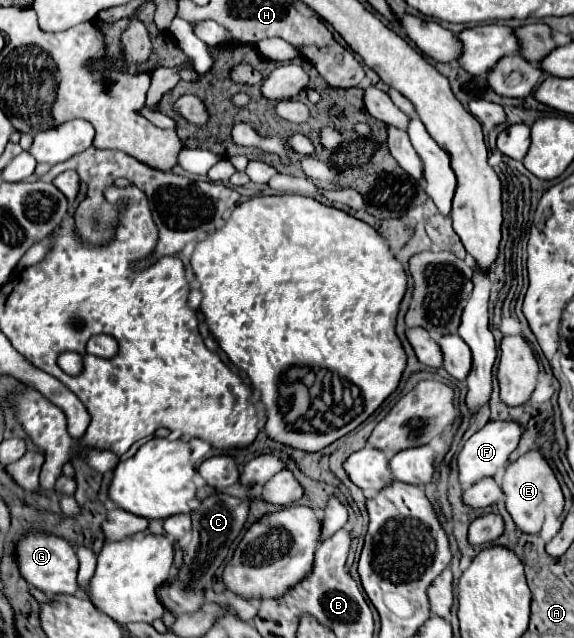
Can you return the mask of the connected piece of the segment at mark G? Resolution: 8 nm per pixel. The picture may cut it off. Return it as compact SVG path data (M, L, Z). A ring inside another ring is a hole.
M31 532L31 534L23 534L19 544L17 544L17 558L19 558L19 570L23 574L23 578L43 590L45 594L75 594L77 592L77 556L75 550L71 548L71 544L59 536L51 536L51 534L39 534L39 532Z

